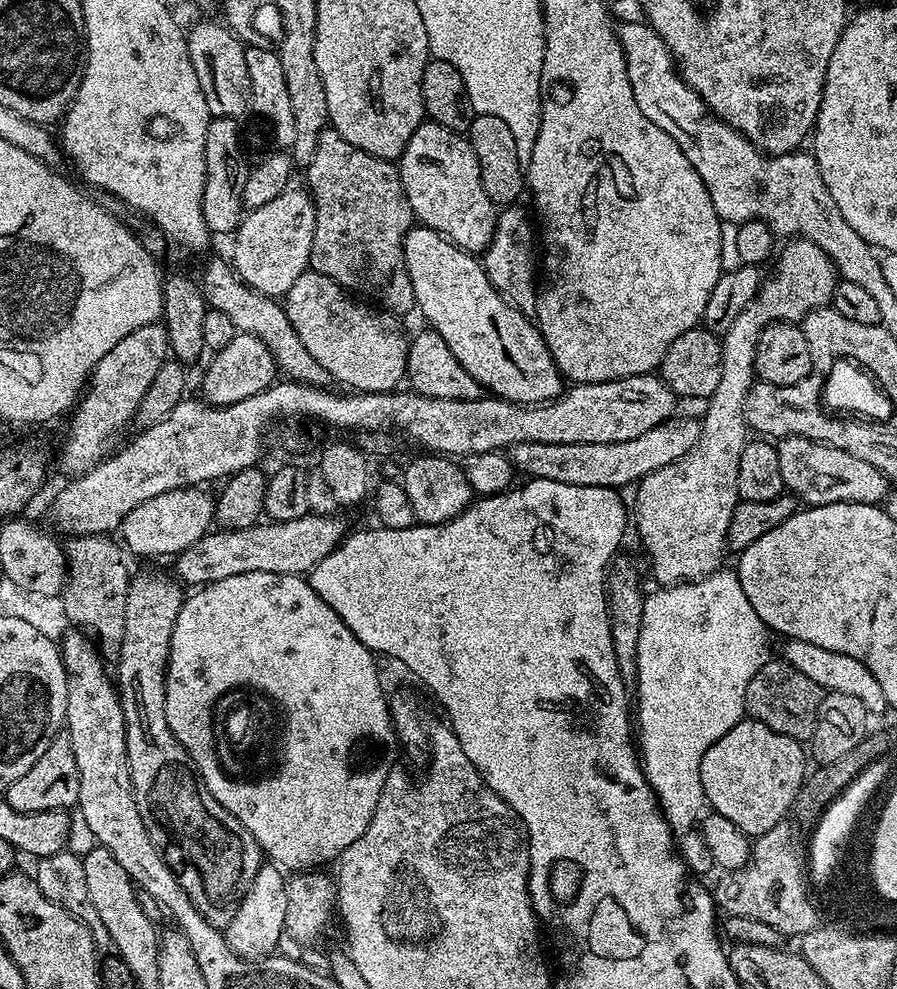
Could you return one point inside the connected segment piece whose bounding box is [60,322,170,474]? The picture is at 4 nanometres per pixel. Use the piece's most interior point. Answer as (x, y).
(116, 387)

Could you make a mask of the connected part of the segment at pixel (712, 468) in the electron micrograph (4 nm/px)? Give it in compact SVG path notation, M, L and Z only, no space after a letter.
M792 238L787 241L788 244L780 252L780 261L776 264L776 273L771 273L770 278L765 279L764 287L760 289L760 293L755 296L750 302L750 306L746 306L746 310L742 310L742 314L738 314L738 318L734 318L734 326L730 326L730 330L723 333L722 336L722 382L718 382L717 388L714 389L714 394L709 396L706 401L704 416L702 415L702 423L700 425L700 437L698 442L686 453L682 458L678 458L678 462L674 462L670 466L662 466L662 470L654 470L649 476L643 476L635 485L636 491L636 512L634 508L634 528L640 531L640 536L645 540L644 548L648 551L648 556L652 559L652 572L656 575L656 584L660 586L671 586L677 582L687 582L690 580L701 580L704 576L709 576L711 572L717 571L721 567L720 559L726 553L726 537L728 534L728 526L732 521L732 512L736 509L736 505L741 503L740 495L738 494L738 462L742 459L742 450L746 450L746 446L750 442L750 429L748 427L748 415L744 412L744 404L748 401L748 391L752 389L754 383L754 361L756 358L756 347L758 346L758 338L762 334L762 330L767 328L769 324L777 322L800 322L804 317L810 315L815 308L823 308L831 305L832 295L838 283L838 273L836 266L833 264L830 257L825 254L822 249L809 240L803 238Z

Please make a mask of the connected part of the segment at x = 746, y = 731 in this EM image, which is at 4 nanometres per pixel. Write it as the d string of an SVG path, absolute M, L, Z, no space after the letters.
M751 718L739 720L729 732L718 738L718 742L714 742L714 746L710 746L710 750L706 750L706 754L702 754L700 773L707 807L722 814L722 818L730 818L730 822L750 838L766 834L766 830L778 826L787 817L784 815L791 810L796 795L799 797L805 787L804 752L806 756L805 745L799 740L786 738L786 734L778 734L778 730L770 730L770 726Z

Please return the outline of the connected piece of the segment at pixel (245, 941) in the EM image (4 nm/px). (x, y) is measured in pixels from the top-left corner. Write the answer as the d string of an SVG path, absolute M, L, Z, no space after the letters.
M271 862L261 863L250 890L246 890L234 918L227 926L226 939L230 947L243 960L261 960L263 956L273 955L279 949L276 947L280 944L280 935L286 932L287 906L288 880L285 873Z

